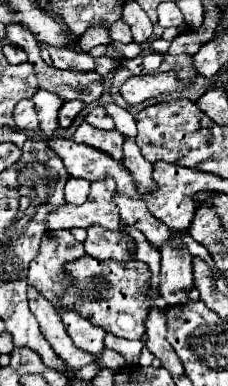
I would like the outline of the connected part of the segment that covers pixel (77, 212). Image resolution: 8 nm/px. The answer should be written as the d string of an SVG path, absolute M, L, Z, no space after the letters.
M108 178L104 182L94 182L88 194L88 200L84 204L72 206L60 206L60 210L52 212L48 218L48 230L70 230L70 228L90 228L90 226L102 226L116 232L124 232L124 226L120 224L118 206L114 204L114 182Z

